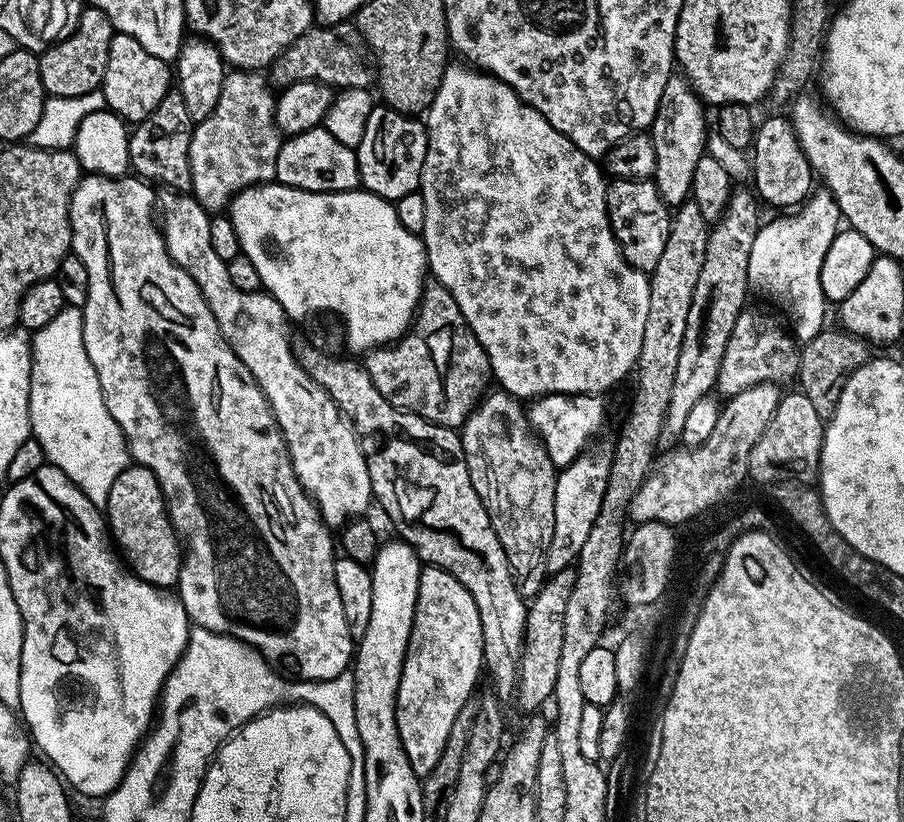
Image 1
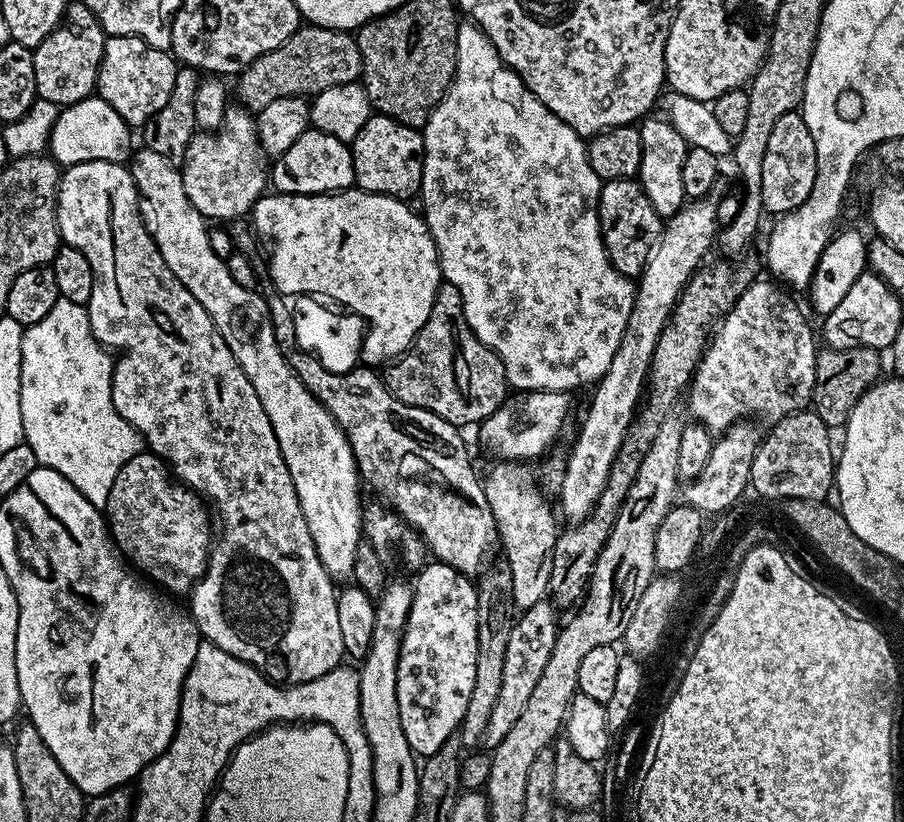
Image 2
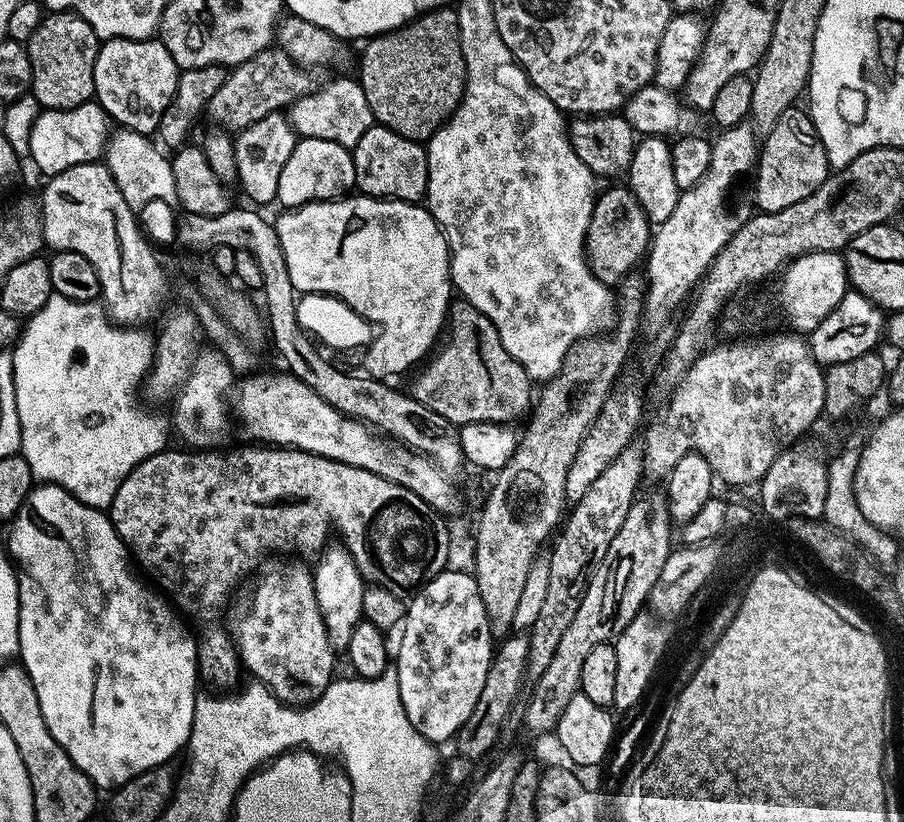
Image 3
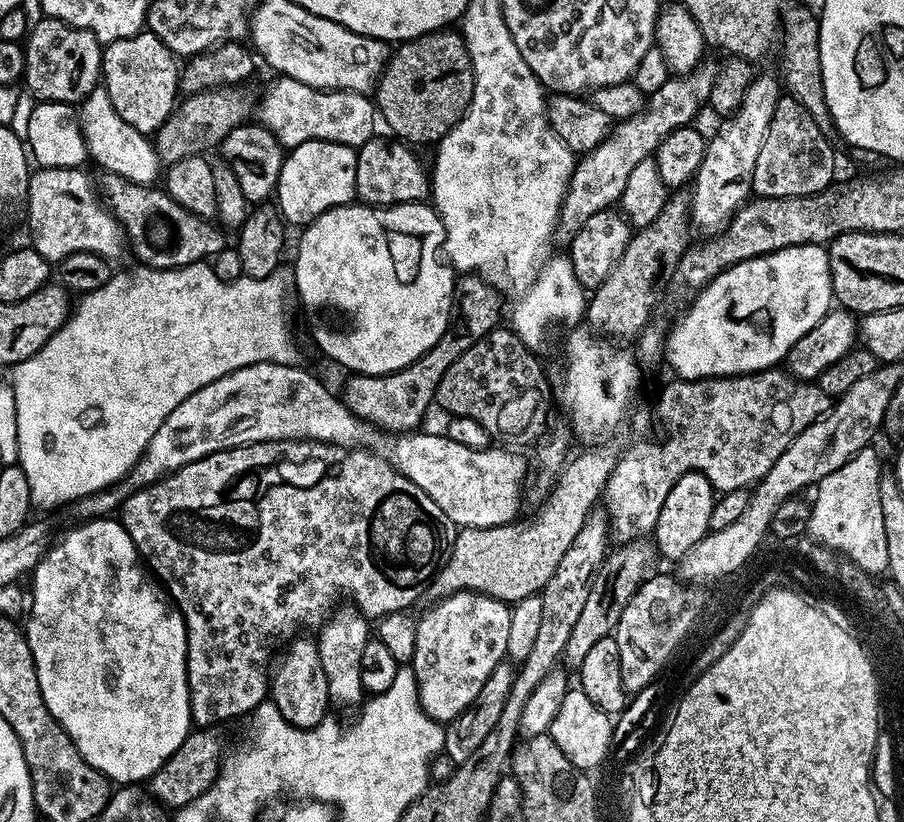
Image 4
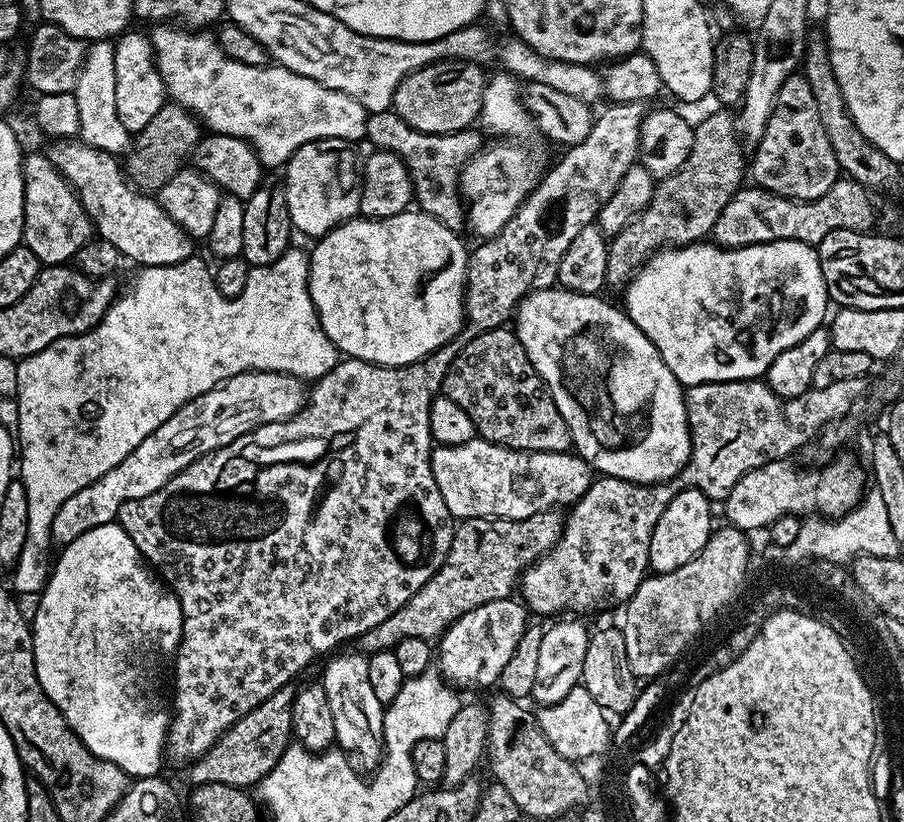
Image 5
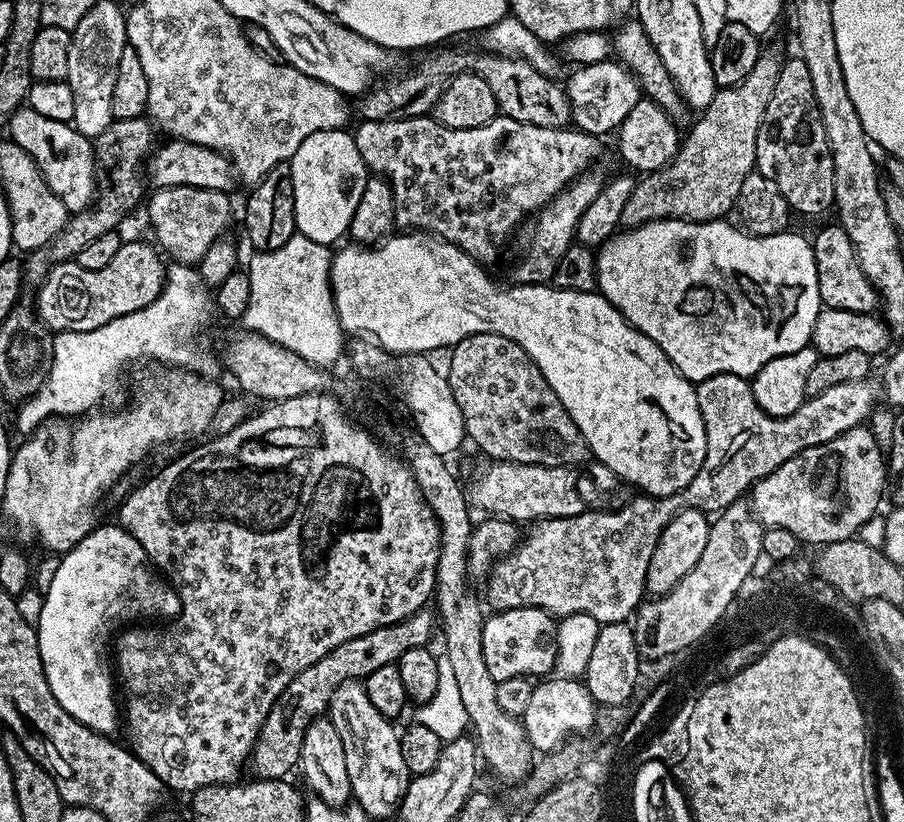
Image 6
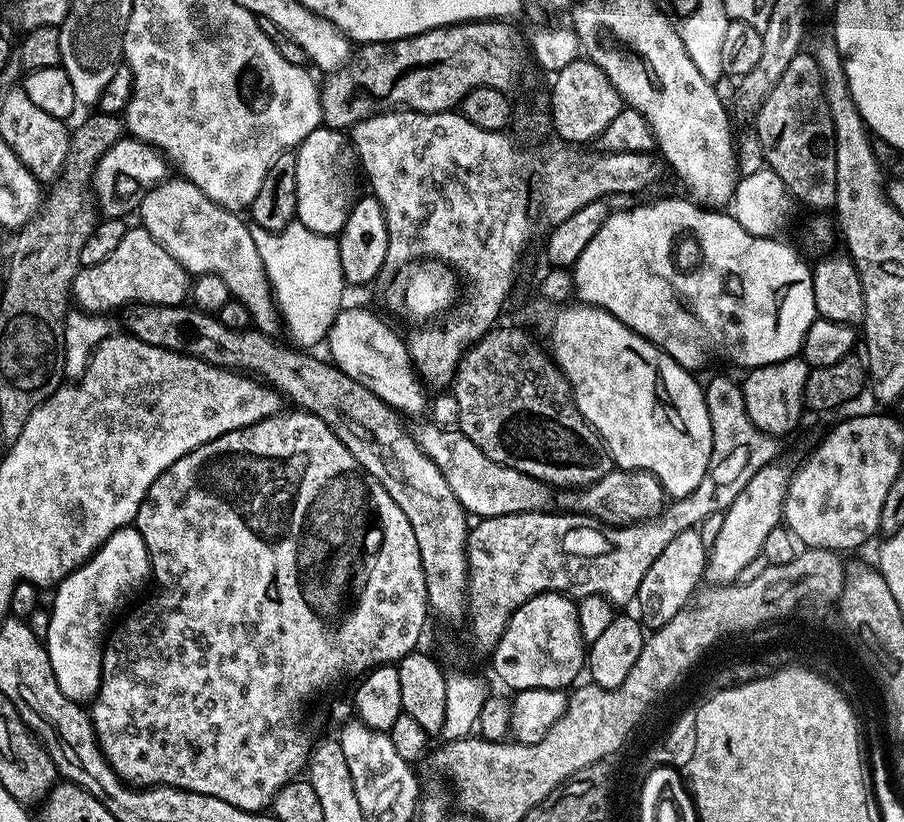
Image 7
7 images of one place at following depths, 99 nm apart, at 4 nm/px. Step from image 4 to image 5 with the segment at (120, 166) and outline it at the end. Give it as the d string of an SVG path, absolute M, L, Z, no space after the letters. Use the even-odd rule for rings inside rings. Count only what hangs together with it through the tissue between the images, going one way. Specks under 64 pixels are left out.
M111 39L93 40L87 45L84 65L78 74L74 95L78 102L79 139L91 148L113 154L124 154L130 148L130 133L126 130L126 126L122 126L122 118L118 118L118 106L114 106L115 49L115 43Z

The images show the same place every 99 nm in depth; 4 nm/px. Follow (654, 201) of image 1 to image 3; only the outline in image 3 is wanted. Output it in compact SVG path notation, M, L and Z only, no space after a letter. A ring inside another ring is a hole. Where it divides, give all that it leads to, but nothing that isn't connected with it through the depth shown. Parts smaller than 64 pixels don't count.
M627 186L608 188L601 196L599 193L592 205L584 243L584 256L594 278L603 284L616 286L624 277L633 275L637 271L636 263L647 257L653 235L654 228L648 223L648 215Z

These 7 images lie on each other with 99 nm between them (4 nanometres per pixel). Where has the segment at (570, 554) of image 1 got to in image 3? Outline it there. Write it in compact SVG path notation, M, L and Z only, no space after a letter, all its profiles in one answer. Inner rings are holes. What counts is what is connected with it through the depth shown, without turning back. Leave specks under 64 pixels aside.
M745 122L736 124L733 128L723 129L720 137L712 140L712 153L710 154L710 170L693 188L683 189L678 198L678 206L674 206L674 214L666 218L654 232L650 241L650 247L646 257L648 272L646 271L646 291L644 293L644 314L642 317L645 325L652 327L652 330L660 330L665 327L670 312L699 285L708 267L714 262L714 258L730 242L730 238L737 232L744 223L754 214L751 203L740 204L732 213L724 205L724 199L732 188L732 183L739 178L743 172L751 173L756 167L758 159L758 133L751 123Z

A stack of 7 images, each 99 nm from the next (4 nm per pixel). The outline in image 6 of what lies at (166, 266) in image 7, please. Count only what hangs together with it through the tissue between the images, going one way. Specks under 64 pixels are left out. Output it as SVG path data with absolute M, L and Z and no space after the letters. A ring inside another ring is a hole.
M140 240L121 243L118 254L114 254L113 260L102 266L102 270L82 270L82 266L74 262L54 265L39 281L40 293L34 303L36 315L53 333L85 332L98 330L98 326L106 326L106 322L114 322L114 318L150 306L164 288L166 264L160 261L161 253L149 244Z

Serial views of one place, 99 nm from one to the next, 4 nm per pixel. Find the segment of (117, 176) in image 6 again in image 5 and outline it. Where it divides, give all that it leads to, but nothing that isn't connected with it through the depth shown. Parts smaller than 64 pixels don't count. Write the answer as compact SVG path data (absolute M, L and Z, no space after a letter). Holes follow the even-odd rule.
M165 102L162 110L158 110L156 117L150 121L150 126L146 126L141 132L135 133L134 143L127 153L126 175L132 187L139 188L140 191L149 194L159 193L160 188L166 186L166 182L170 182L170 178L174 178L174 174L178 174L180 169L185 167L186 161L198 146L201 135L202 125L192 113L183 108L181 104Z

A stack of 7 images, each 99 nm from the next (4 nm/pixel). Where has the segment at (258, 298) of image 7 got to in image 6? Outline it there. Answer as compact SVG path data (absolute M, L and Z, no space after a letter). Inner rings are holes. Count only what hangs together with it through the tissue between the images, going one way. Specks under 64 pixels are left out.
M194 186L155 189L146 200L148 220L152 223L153 234L156 235L155 243L165 253L168 251L173 256L171 258L173 261L199 265L206 250L210 250L210 246L214 246L214 242L227 233L224 231L232 220L232 204L228 198L230 198L228 192L202 190Z

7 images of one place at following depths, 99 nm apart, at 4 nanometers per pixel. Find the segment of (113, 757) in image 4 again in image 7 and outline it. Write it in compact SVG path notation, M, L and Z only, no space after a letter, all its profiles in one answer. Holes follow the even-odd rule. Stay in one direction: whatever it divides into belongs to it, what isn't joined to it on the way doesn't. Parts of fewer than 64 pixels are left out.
M129 526L120 528L85 564L55 585L56 597L52 600L46 647L58 690L62 690L66 698L81 706L96 699L112 615L143 590L151 574L152 563L146 542L136 527Z

